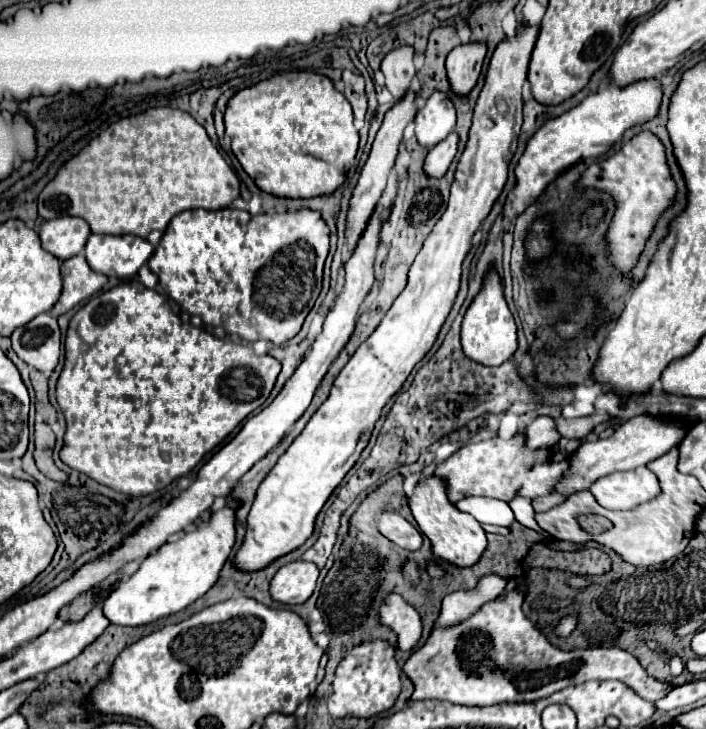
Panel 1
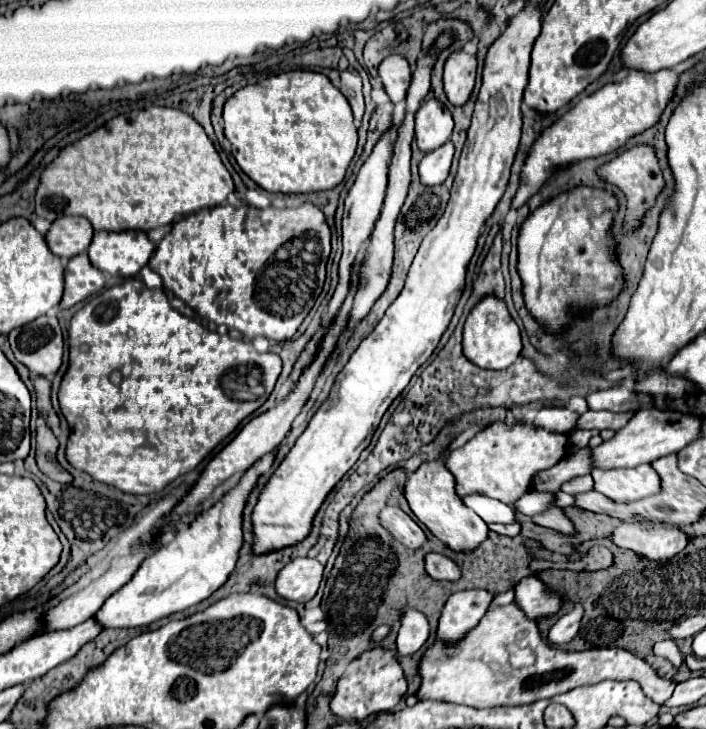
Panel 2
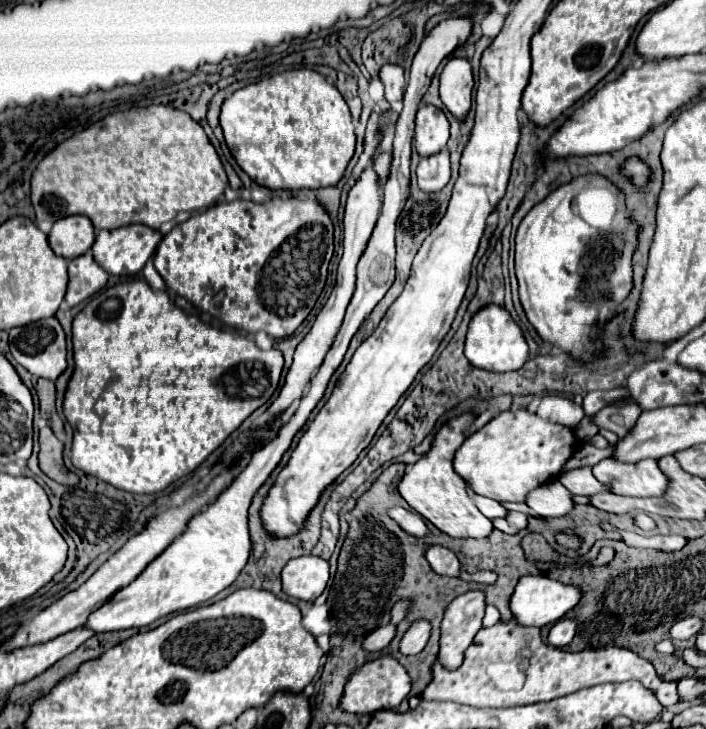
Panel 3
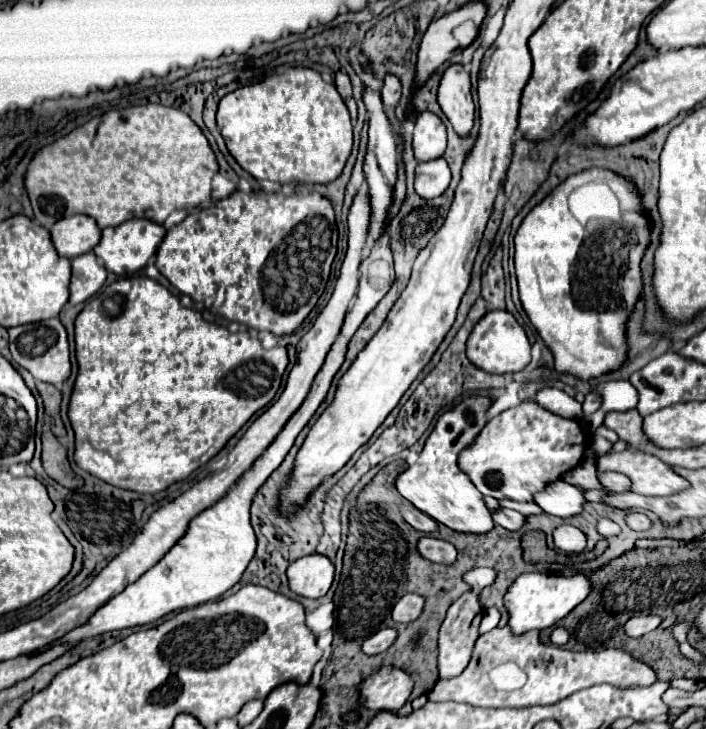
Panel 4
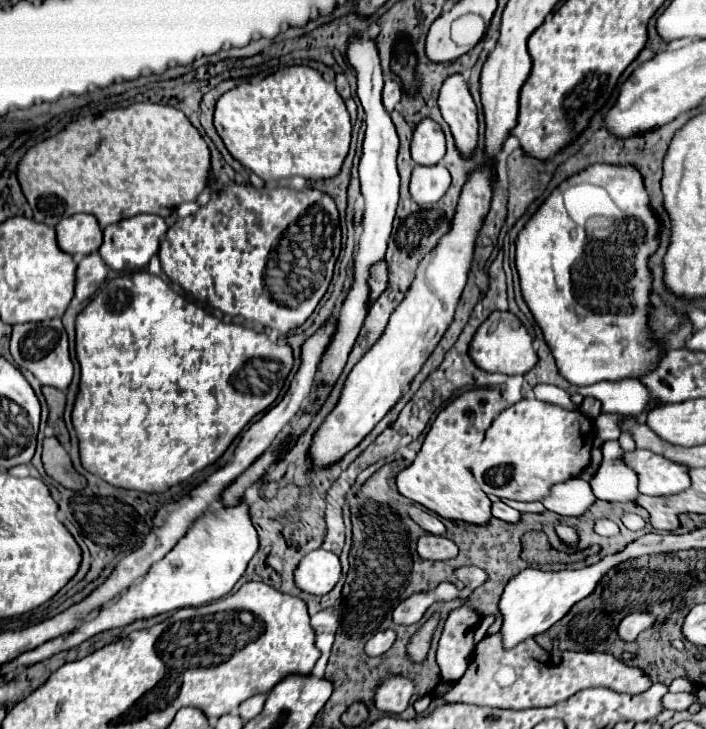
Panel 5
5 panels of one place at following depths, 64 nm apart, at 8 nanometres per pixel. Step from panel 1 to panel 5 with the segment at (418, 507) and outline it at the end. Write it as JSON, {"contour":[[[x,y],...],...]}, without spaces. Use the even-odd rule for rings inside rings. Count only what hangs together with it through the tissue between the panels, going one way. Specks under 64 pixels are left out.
{"contour":[[[496,388],[466,390],[450,400],[450,404],[436,416],[416,460],[398,474],[398,490],[406,498],[434,510],[442,518],[464,520],[472,524],[488,522],[492,518],[492,502],[478,486],[468,462],[484,442],[486,430],[504,408],[508,408],[508,402],[504,400],[504,394]]]}

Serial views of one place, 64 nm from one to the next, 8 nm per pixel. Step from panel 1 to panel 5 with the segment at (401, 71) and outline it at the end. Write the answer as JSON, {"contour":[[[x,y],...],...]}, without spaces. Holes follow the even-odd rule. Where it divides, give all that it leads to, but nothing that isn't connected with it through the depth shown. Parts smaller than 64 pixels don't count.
{"contour":[[[386,80],[384,90],[382,90],[384,108],[386,108],[388,112],[392,112],[392,110],[396,108],[396,104],[400,102],[400,98],[402,98],[402,90],[400,90],[400,86],[398,86],[394,80]]]}

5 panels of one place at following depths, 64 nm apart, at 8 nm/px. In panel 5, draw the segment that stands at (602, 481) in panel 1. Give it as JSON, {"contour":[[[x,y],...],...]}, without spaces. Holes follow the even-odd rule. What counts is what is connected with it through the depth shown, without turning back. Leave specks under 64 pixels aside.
{"contour":[[[634,450],[626,454],[628,464],[636,466],[640,494],[666,496],[690,488],[690,466],[672,462],[650,450]]]}

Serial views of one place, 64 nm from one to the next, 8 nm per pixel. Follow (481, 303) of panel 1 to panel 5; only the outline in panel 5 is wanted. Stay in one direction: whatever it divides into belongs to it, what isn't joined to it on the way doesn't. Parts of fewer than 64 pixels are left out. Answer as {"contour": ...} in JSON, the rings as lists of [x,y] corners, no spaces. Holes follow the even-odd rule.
{"contour":[[[492,312],[492,316],[488,316],[472,340],[470,356],[474,364],[484,372],[498,372],[508,376],[526,374],[538,364],[538,354],[532,346],[532,338],[526,338],[524,324],[512,312]]]}

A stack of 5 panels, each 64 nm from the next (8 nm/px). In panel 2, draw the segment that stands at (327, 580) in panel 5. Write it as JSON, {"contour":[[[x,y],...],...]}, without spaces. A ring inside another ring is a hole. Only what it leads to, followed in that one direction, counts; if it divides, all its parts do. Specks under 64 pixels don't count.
{"contour":[[[296,558],[288,562],[276,578],[276,592],[292,602],[308,602],[316,596],[324,576],[324,564],[314,558]]]}

